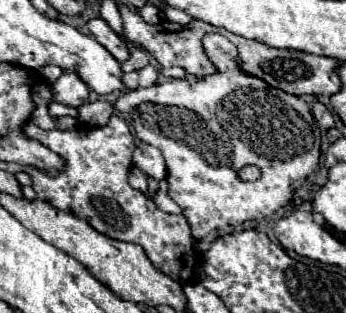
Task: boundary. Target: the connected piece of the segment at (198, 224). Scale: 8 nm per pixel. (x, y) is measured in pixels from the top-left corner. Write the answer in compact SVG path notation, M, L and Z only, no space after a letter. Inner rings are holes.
M209 33L209 35L205 35L205 39L202 40L202 45L206 55L209 55L209 60L213 61L213 65L219 69L217 73L213 73L213 75L209 75L209 77L205 77L205 79L195 79L195 81L171 79L171 81L165 81L165 83L159 83L159 85L153 85L153 87L147 87L147 89L137 87L137 89L133 89L133 91L125 91L125 93L115 101L115 105L105 103L105 101L95 101L95 103L85 103L85 105L79 107L79 121L87 123L87 125L89 125L89 119L91 119L91 123L101 123L101 125L105 125L103 115L105 115L105 119L109 119L109 117L113 115L113 111L117 111L129 125L135 127L137 137L139 137L141 141L145 141L145 143L157 147L157 149L163 153L165 163L167 163L169 195L171 195L173 201L183 209L183 215L187 217L189 227L191 227L191 235L193 235L195 239L203 239L203 237L209 235L211 231L223 229L223 227L227 227L227 225L241 225L241 223L245 223L247 219L263 219L263 217L269 217L269 215L273 215L277 209L285 207L285 205L293 199L295 191L305 183L305 179L311 177L313 171L317 169L317 165L319 165L319 151L321 151L319 129L317 129L315 119L313 119L313 115L311 115L311 107L309 107L301 97L289 95L289 93L285 93L285 91L281 91L281 89L273 89L273 87L269 87L263 79L253 77L253 75L247 75L247 73L241 69L239 61L237 61L237 47L235 47L227 37L223 37L223 35L219 35L219 33ZM245 165L255 165L255 167L259 167L259 169L261 169L261 177L259 177L257 181L253 181L253 183L243 183L243 181L237 177L237 171L239 171L241 167L245 167Z

